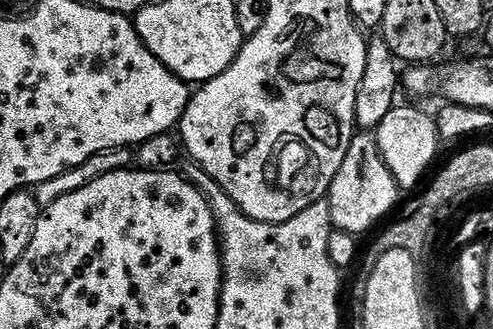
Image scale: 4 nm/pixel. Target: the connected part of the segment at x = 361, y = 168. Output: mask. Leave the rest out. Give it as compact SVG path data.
M356 134L350 141L350 152L358 153L358 151L364 159L349 157L346 161L342 161L342 169L338 169L334 177L326 202L332 214L333 228L360 237L363 236L363 231L370 230L383 215L391 213L396 198L401 198L402 192L397 187L396 179L382 157L380 147L376 144L375 134Z

